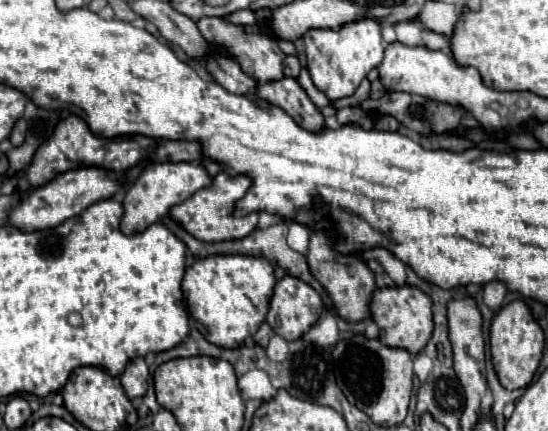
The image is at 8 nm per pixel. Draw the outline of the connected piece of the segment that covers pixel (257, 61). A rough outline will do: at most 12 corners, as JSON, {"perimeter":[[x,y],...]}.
{"perimeter":[[196,22],[208,42],[226,44],[260,84],[284,78],[276,40],[226,24]]}

